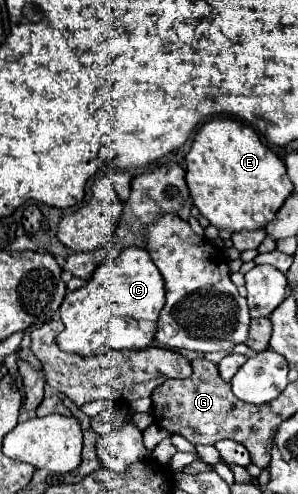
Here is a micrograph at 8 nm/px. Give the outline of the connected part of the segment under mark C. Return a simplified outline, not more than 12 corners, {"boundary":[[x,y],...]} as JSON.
{"boundary":[[124,248],[60,306],[56,342],[82,356],[142,350],[164,284]]}

